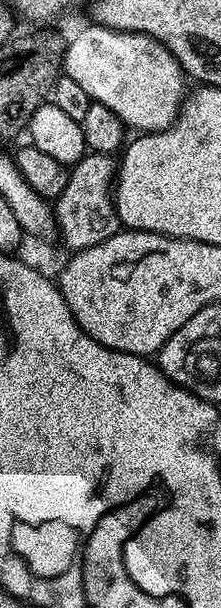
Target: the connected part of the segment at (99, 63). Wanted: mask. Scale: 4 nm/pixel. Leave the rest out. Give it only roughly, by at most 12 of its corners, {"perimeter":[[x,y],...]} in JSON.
{"perimeter":[[89,24],[62,71],[138,133],[178,118],[182,66],[146,34]]}

